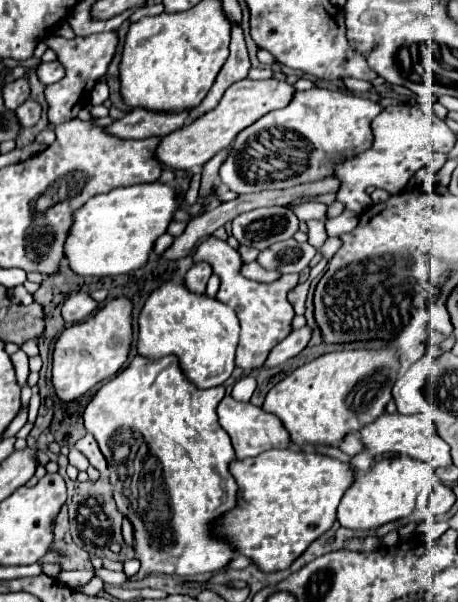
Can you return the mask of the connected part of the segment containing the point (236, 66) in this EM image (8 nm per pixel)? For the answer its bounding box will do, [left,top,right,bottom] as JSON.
[189,26,251,120]

